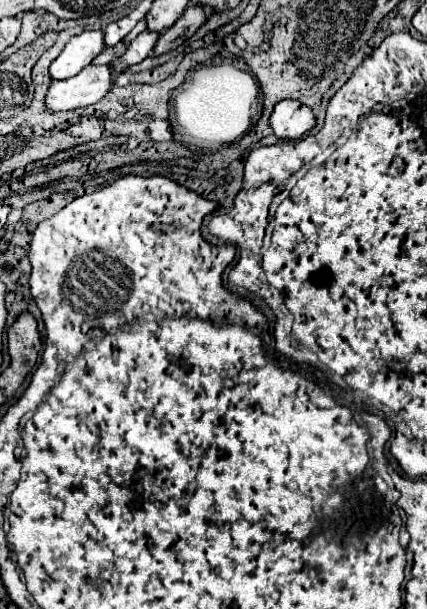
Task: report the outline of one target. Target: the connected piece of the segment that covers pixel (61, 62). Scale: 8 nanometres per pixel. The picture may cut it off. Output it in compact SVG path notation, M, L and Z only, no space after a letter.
M83 31L75 35L61 55L51 63L51 79L69 79L87 67L103 51L103 33L101 31Z

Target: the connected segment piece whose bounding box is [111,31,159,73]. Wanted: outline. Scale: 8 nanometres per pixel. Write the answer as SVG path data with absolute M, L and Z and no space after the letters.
M139 33L133 41L131 41L131 45L127 47L127 51L125 51L125 55L121 55L121 57L117 57L113 63L111 63L111 69L115 69L115 73L121 73L121 71L125 71L127 67L131 67L131 65L137 65L137 63L141 63L145 57L149 57L151 53L153 53L153 47L155 47L155 43L157 43L157 39L159 39L159 33Z

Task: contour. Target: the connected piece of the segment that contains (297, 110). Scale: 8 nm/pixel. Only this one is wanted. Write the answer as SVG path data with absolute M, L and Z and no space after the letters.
M285 99L271 113L271 129L279 139L299 139L315 125L313 111L301 101Z

